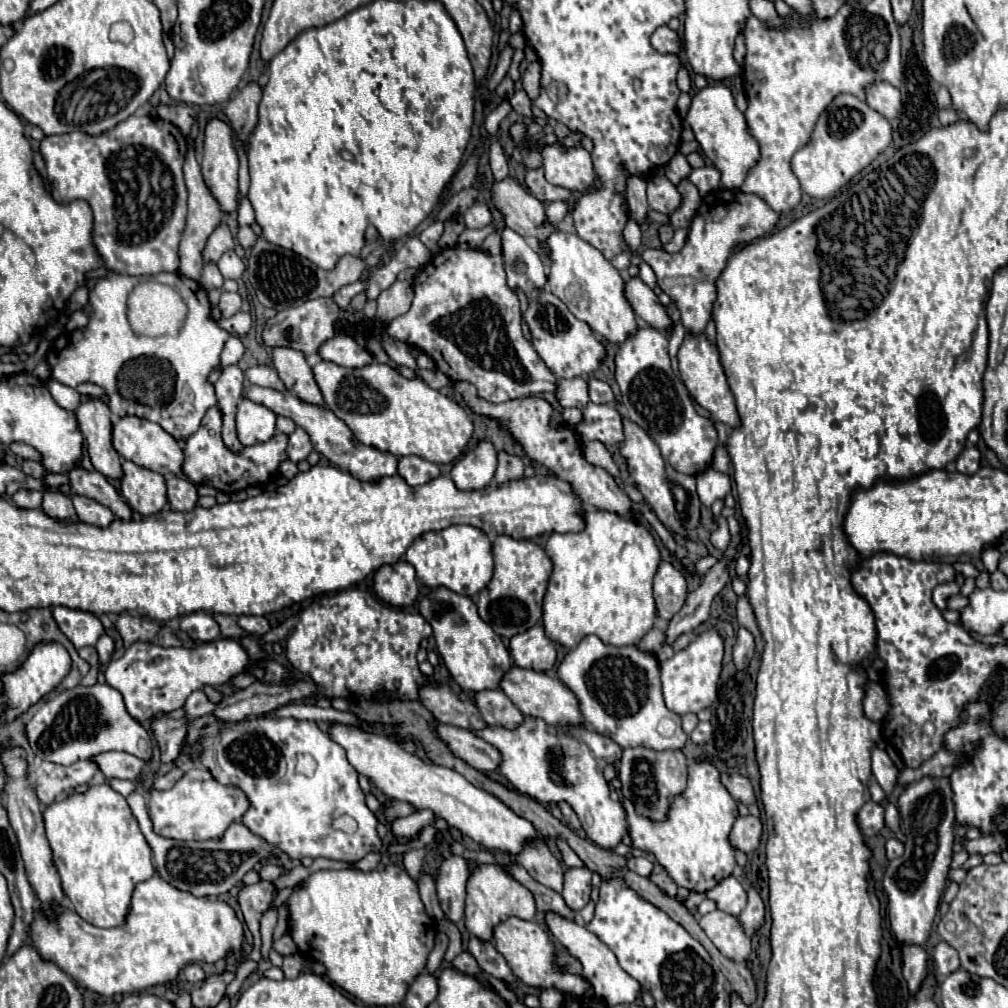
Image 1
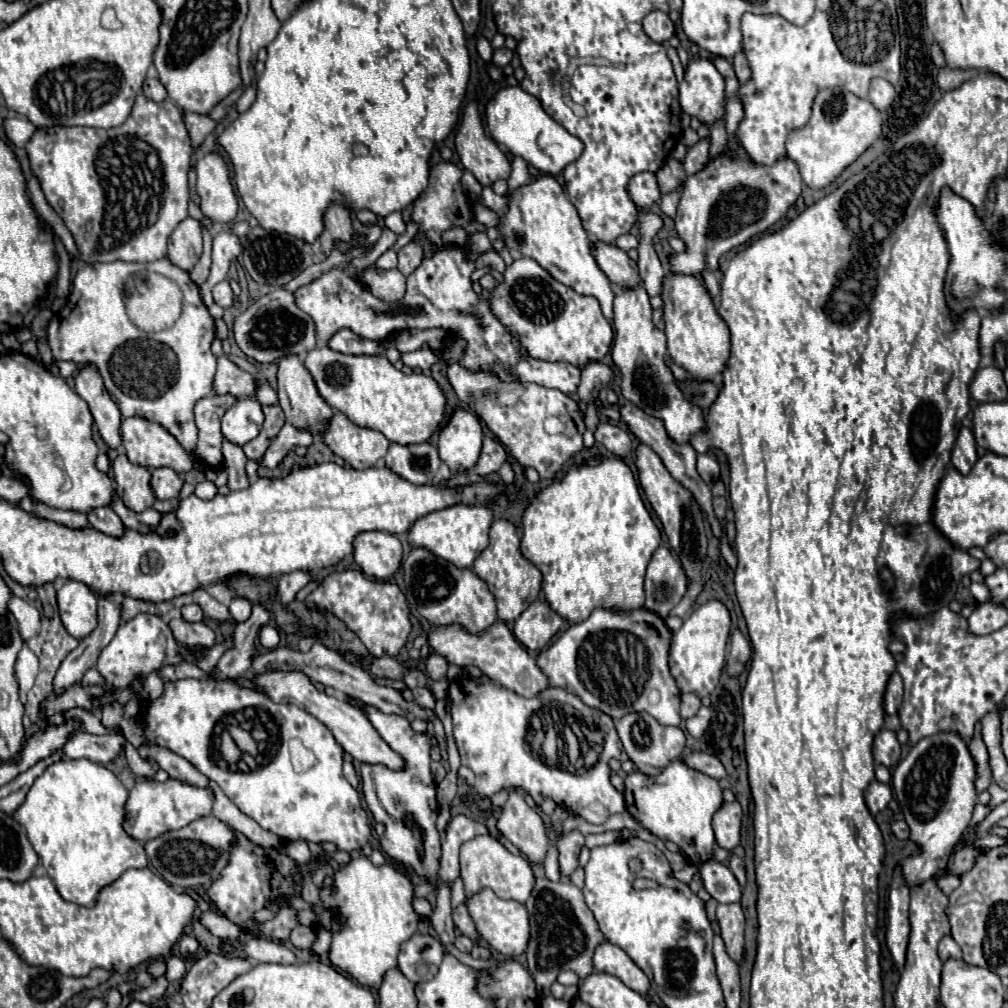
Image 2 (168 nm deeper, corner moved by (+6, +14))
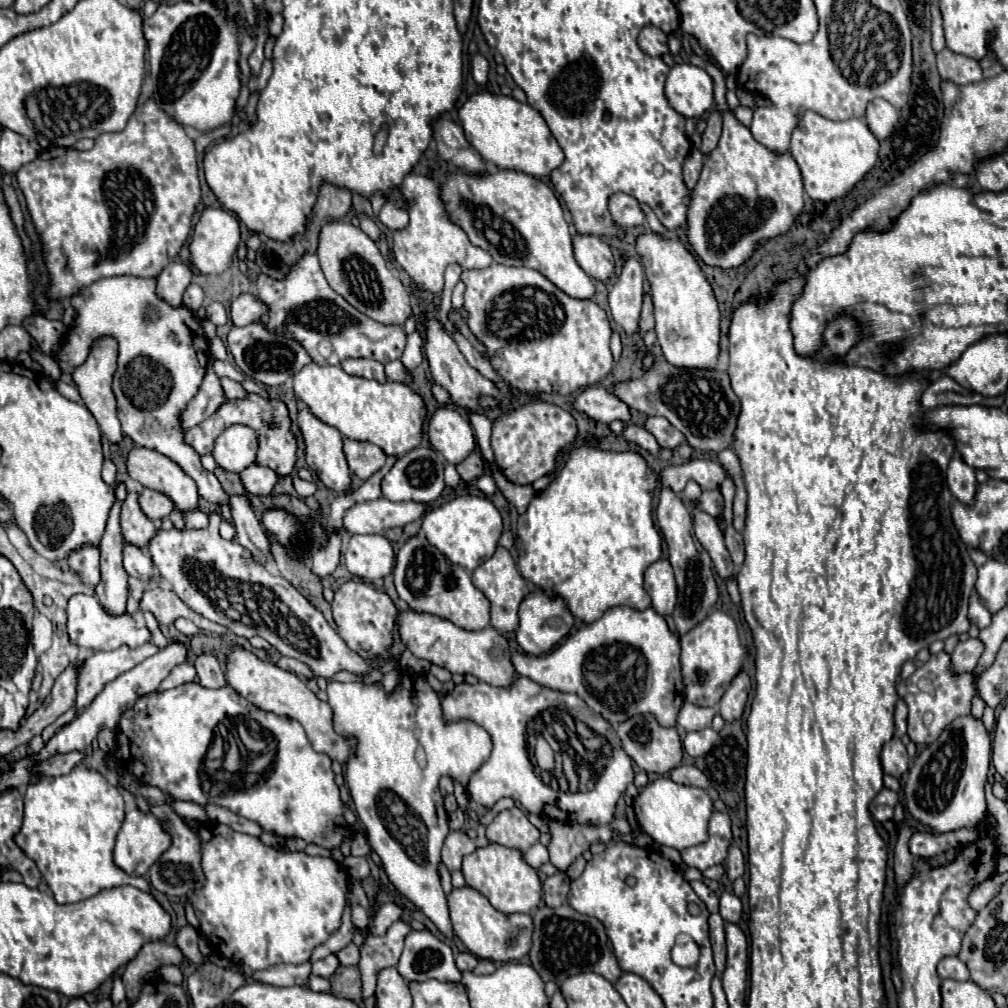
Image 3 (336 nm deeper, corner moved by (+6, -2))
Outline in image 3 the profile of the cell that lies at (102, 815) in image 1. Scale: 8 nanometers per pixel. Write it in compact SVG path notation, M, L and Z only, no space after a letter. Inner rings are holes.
M74 766L66 776L40 776L24 792L24 824L16 844L32 858L42 872L58 904L74 904L116 886L136 886L152 892L146 878L124 876L112 864L112 848L124 820L124 800L100 772Z

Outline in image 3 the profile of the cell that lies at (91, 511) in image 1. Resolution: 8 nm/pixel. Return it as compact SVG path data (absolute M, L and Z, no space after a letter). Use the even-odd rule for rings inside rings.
M124 544L124 570L128 576L148 582L154 574L152 558L132 544Z

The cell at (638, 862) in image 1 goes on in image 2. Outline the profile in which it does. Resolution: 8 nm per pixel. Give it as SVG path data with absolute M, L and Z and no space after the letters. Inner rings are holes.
M640 838L618 840L608 846L592 848L584 872L586 886L582 892L604 940L620 946L644 972L648 964L652 970L652 990L658 996L660 992L668 992L676 998L702 992L706 972L714 970L712 928L706 918L704 902L690 890L690 886L674 880L666 856L654 844ZM632 858L642 860L640 874L630 872L628 862ZM636 878L650 878L658 888L638 892L632 886Z

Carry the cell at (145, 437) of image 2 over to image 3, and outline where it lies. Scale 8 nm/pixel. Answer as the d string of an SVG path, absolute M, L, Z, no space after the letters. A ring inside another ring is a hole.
M132 448L128 454L128 474L142 486L166 494L182 514L198 508L196 482L176 462L156 450Z

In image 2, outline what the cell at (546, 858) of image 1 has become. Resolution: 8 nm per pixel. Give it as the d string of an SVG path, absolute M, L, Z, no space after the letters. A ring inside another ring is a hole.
M512 792L502 806L496 826L532 864L544 864L548 852L546 826L518 792Z

